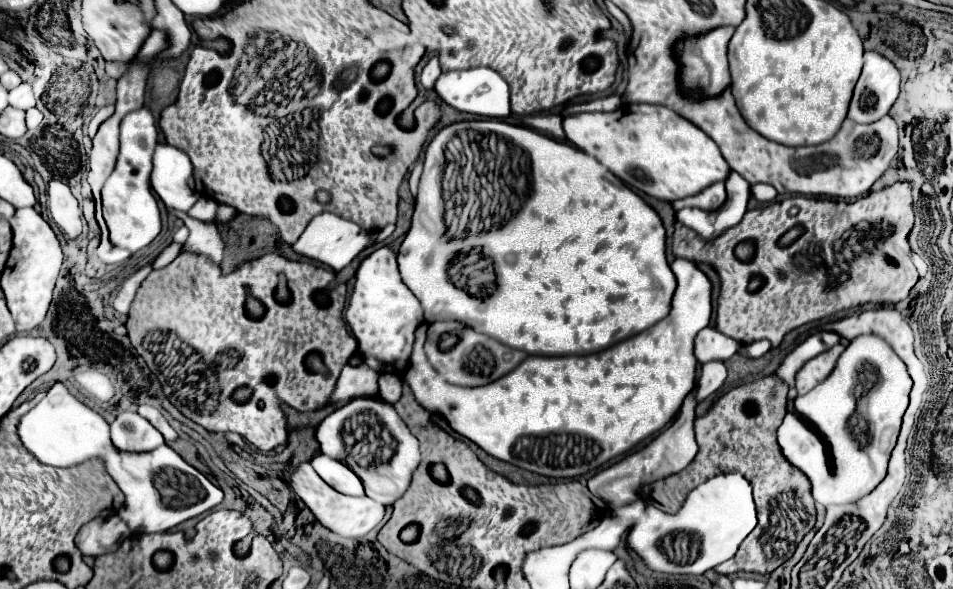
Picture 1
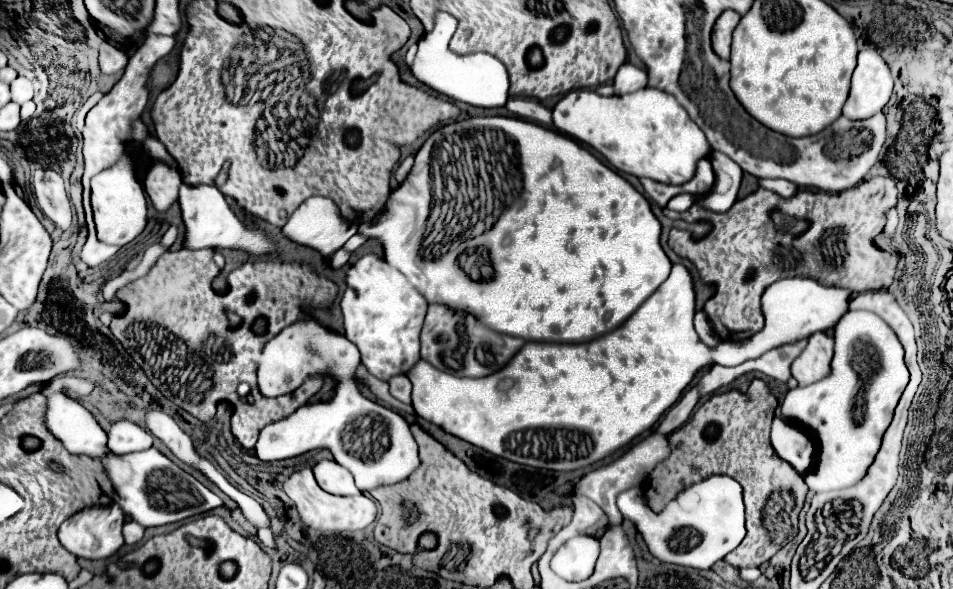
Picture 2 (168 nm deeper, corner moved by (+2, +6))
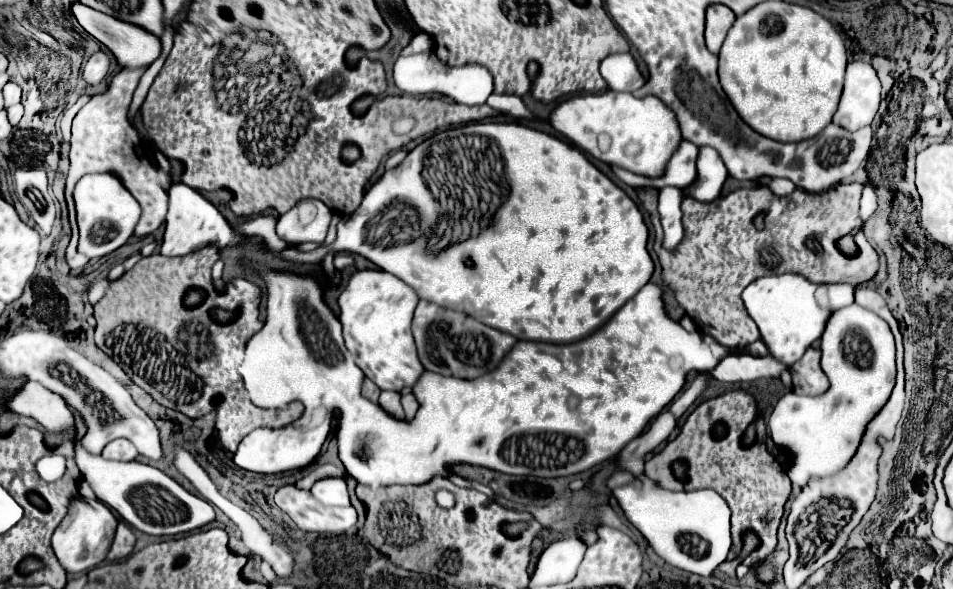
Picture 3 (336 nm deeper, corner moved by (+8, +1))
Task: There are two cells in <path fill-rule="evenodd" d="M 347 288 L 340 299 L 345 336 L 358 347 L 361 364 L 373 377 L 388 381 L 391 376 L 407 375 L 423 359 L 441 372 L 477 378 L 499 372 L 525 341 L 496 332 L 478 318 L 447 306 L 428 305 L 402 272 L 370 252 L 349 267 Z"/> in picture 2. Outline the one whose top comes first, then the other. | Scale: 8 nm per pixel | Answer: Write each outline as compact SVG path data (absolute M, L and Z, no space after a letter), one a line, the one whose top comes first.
M370 252L349 267L347 288L340 299L345 336L358 347L361 364L373 377L388 381L391 376L407 375L421 359L420 335L427 315L427 300L412 287L402 272Z
M439 304L428 306L420 342L421 359L432 364L434 368L454 376L477 379L499 372L525 343L520 337L507 337L487 328L483 321L472 314L451 310Z

